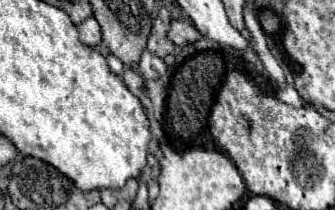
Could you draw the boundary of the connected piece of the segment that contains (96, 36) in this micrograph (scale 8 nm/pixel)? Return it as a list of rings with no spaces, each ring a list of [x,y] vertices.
[[[89,17],[79,25],[79,41],[87,47],[97,47],[101,43],[101,27],[95,17]]]

